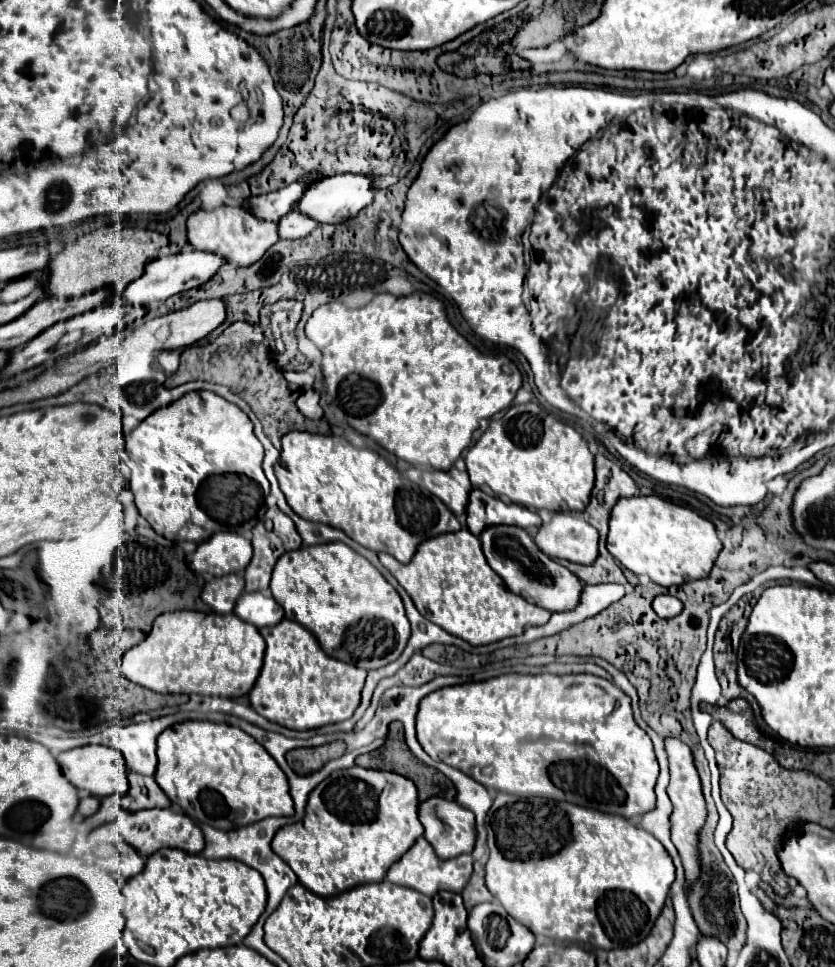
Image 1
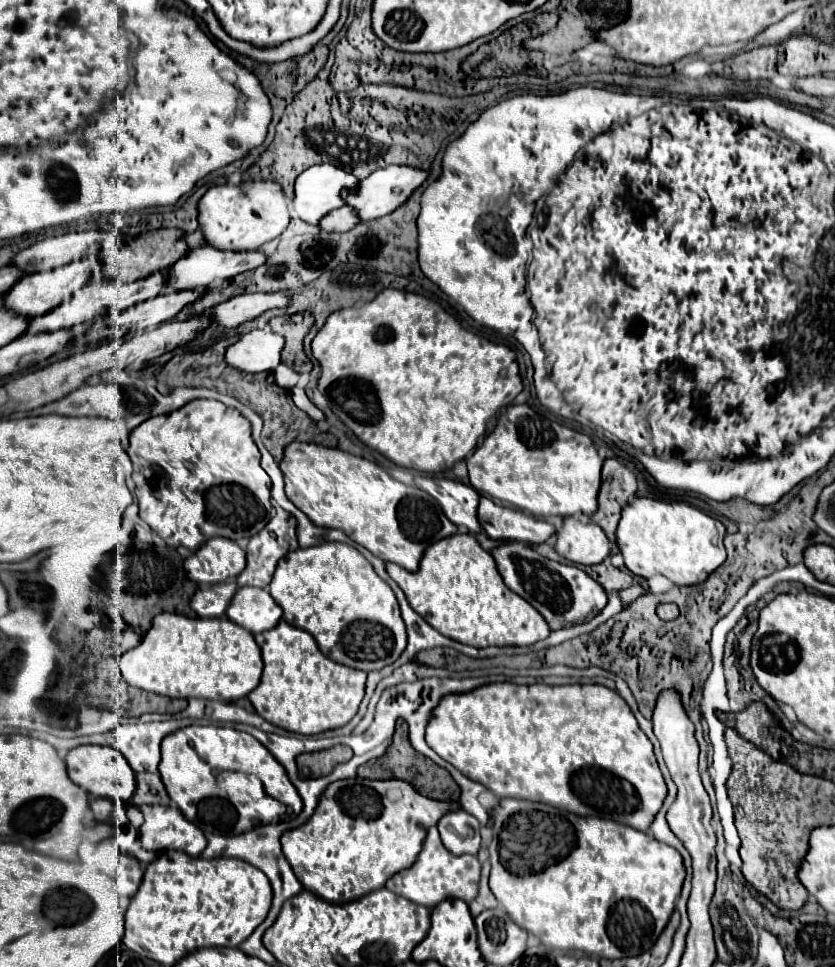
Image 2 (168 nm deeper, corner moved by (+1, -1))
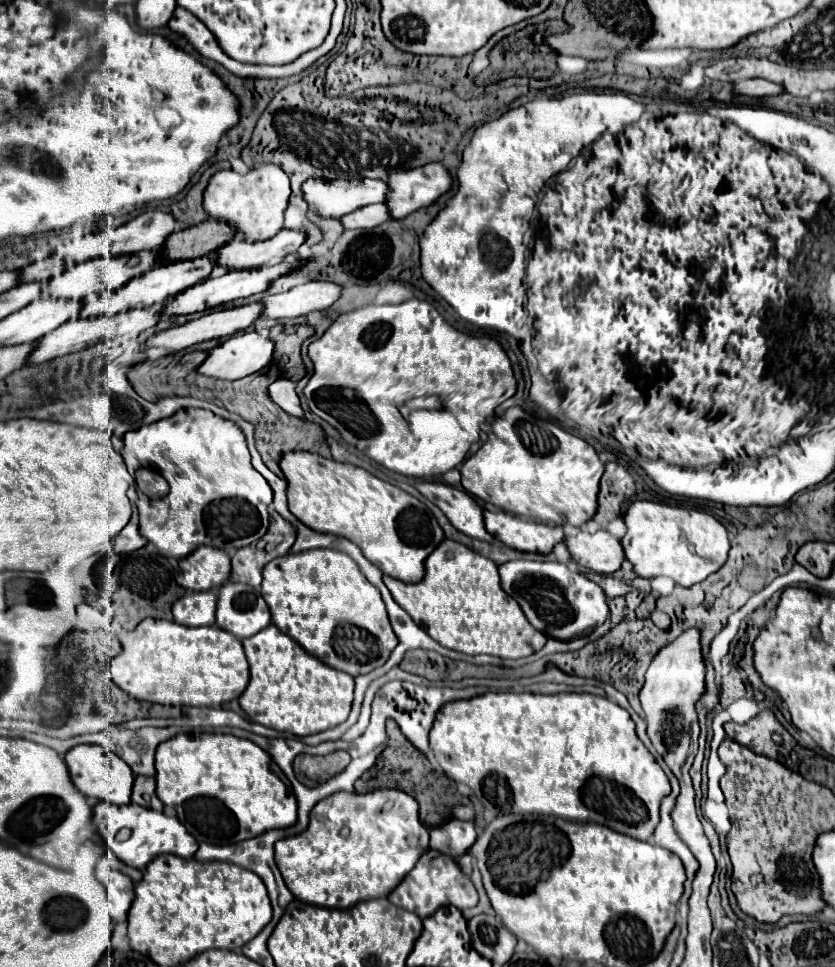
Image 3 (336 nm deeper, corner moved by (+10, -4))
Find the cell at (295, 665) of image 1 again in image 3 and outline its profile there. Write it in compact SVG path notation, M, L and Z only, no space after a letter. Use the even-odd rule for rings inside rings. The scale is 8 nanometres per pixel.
M274 624L242 640L242 644L250 664L250 684L240 696L240 706L252 722L296 736L310 736L346 720L354 694L352 676L316 660Z

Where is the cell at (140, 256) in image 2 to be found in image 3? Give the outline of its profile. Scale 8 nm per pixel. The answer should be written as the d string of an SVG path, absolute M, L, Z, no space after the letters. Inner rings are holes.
M210 218L198 226L174 232L174 236L170 236L166 244L162 244L160 252L166 252L166 262L190 260L212 254L222 244L230 242L232 236L234 230L228 224Z

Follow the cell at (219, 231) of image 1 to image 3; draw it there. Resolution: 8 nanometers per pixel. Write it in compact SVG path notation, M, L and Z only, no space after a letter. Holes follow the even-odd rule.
M262 164L250 170L246 176L240 176L232 170L216 172L204 192L202 208L210 218L230 224L236 232L236 238L240 240L268 240L270 236L276 236L282 230L288 196L288 176L274 164Z

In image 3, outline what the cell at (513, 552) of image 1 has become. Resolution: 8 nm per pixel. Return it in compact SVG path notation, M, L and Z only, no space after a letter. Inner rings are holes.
M510 560L500 564L498 572L504 592L520 604L528 622L548 638L570 640L596 628L608 618L608 604L602 588L580 572L572 572L566 564Z

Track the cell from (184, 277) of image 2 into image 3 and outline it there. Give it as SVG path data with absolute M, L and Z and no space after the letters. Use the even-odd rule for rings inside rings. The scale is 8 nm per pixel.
M280 230L274 238L264 242L244 242L232 240L214 252L218 256L218 268L222 270L238 270L238 268L262 268L266 264L278 264L288 254L296 252L304 242L302 232Z

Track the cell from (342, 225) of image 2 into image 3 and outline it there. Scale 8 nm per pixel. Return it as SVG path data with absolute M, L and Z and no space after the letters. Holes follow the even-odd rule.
M370 204L366 208L354 210L352 214L346 214L340 218L340 222L346 230L350 230L350 228L374 228L386 220L388 220L388 210L382 204Z

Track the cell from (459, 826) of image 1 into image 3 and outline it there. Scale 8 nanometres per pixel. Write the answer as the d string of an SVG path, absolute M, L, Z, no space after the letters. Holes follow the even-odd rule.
M450 818L446 820L446 824L442 824L442 828L430 830L430 848L454 858L466 854L474 842L476 842L474 822Z

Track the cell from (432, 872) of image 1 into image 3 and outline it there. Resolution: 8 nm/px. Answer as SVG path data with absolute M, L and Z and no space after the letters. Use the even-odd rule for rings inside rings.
M428 850L420 856L420 860L412 868L412 872L406 874L406 878L388 894L388 900L404 910L418 914L420 918L426 918L426 916L434 914L440 906L456 906L460 910L476 906L478 892L476 892L470 876L466 876L460 870L460 866L454 858Z

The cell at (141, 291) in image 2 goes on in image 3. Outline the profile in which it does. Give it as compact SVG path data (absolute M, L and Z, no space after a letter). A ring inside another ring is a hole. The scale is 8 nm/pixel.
M200 256L194 260L182 260L182 262L172 262L172 264L160 264L158 268L152 268L146 272L146 276L138 276L138 280L132 280L130 284L124 284L118 288L118 292L102 292L92 300L84 300L84 306L80 308L76 318L92 318L100 314L118 314L124 310L134 310L134 308L150 308L154 304L166 302L170 296L176 296L178 292L202 282L204 278L210 276L214 270L214 260L212 256Z

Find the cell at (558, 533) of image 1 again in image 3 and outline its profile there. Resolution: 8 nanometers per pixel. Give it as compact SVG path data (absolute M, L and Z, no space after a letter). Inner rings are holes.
M598 530L594 534L578 532L578 536L564 538L564 544L578 566L600 574L616 572L624 560L620 540L610 536L606 530Z

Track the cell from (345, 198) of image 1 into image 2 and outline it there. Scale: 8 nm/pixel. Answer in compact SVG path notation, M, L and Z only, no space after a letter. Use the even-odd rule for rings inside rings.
M389 165L389 167L377 169L375 173L371 173L367 179L363 179L359 183L359 193L355 193L355 197L351 197L351 201L347 201L347 205L357 209L361 221L385 217L385 215L393 213L395 209L399 209L401 205L405 205L407 199L413 195L413 191L427 181L427 177L429 177L429 171L409 167L409 165Z

